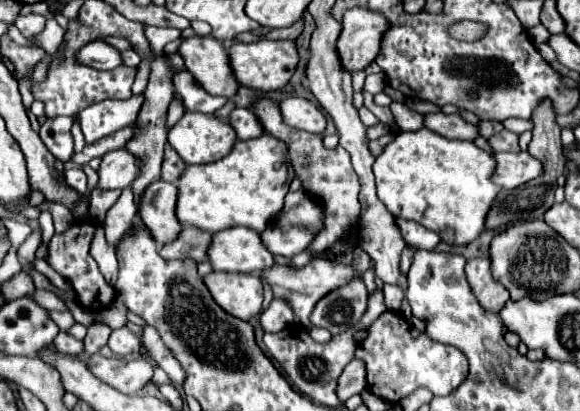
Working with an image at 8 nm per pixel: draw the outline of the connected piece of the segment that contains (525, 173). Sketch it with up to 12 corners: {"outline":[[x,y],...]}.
{"outline":[[527,151],[495,153],[493,183],[515,189],[541,175]]}

